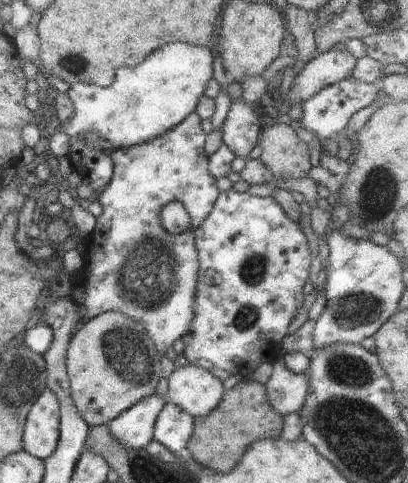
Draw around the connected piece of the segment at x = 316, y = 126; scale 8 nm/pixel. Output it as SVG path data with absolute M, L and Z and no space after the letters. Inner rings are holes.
M353 77L325 87L313 98L302 102L301 127L304 127L306 131L316 133L318 139L315 139L314 143L320 142L322 144L321 148L328 154L328 151L323 147L323 143L326 140L337 141L336 134L348 125L348 121L350 121L350 117L352 117L354 113L360 111L360 109L364 109L364 107L368 107L368 105L376 101L379 97L379 90L379 83L367 84L355 80Z

